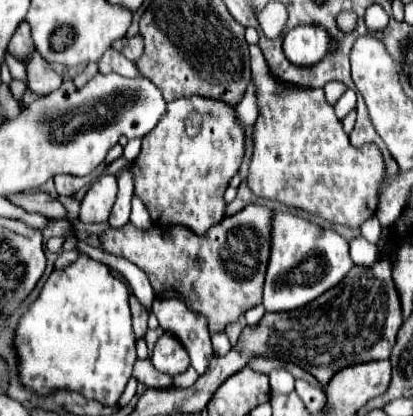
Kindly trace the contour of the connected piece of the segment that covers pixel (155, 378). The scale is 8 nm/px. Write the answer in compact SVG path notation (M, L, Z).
M137 360L135 368L133 368L133 376L137 378L137 382L143 382L147 388L167 390L167 388L175 386L173 378L165 376L165 374L159 374L155 368L151 368L149 360Z

